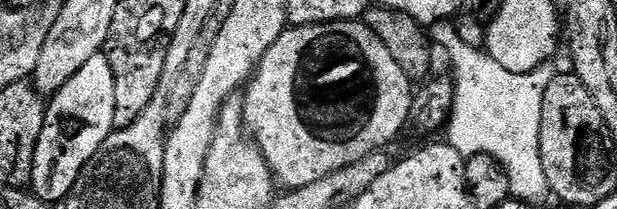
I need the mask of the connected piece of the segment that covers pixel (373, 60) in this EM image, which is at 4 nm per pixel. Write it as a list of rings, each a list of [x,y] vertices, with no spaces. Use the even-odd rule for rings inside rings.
[[[349,20],[347,22],[323,22],[309,26],[292,26],[285,28],[282,36],[274,40],[274,44],[266,52],[264,59],[257,65],[246,89],[242,94],[244,103],[244,124],[247,133],[251,135],[260,151],[264,154],[268,166],[272,170],[275,181],[284,185],[288,190],[297,190],[306,184],[314,184],[314,180],[322,180],[322,176],[330,176],[330,172],[338,172],[338,168],[346,168],[346,164],[354,164],[362,160],[362,156],[370,156],[370,152],[383,150],[403,131],[408,125],[410,108],[414,97],[413,79],[402,72],[398,60],[390,56],[390,48],[368,27],[367,21]]]

